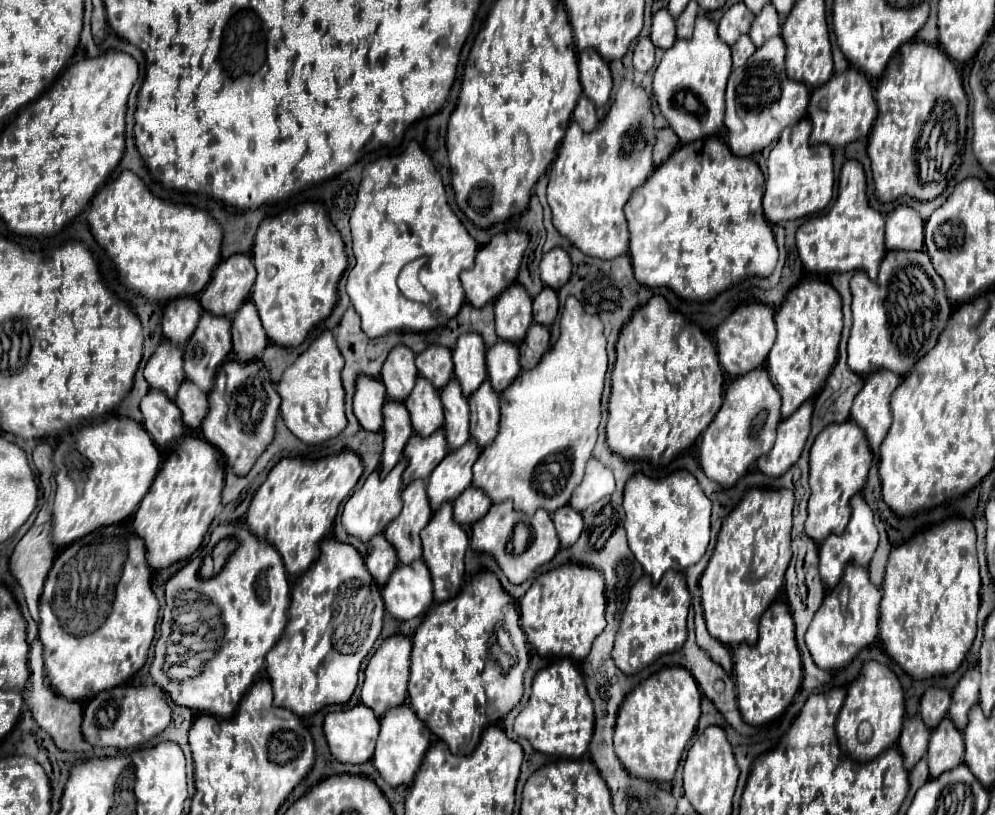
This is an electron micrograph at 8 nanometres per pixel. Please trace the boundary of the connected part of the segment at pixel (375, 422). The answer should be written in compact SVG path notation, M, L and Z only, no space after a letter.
M359 376L355 380L355 396L353 396L353 412L363 430L377 432L383 426L381 406L385 404L385 386L381 380L373 376Z

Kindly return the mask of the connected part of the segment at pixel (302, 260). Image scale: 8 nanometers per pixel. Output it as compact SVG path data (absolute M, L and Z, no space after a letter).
M317 202L277 218L263 218L253 248L257 282L251 300L259 310L263 328L279 346L299 346L309 330L325 320L337 302L337 282L347 268L345 244L327 210Z

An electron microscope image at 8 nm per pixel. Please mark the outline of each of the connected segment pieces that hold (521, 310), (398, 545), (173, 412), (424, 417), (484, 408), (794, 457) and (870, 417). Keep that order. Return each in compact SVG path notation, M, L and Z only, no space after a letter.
M511 284L497 300L495 300L495 330L501 340L507 342L523 342L527 328L533 322L531 316L531 296L521 284Z
M415 480L403 488L403 508L385 530L385 536L395 546L401 564L411 564L423 556L421 530L431 520L431 506L425 494L425 480Z
M149 390L141 400L143 428L157 446L173 446L185 432L181 410L177 404L159 390Z
M419 376L413 392L405 400L405 406L411 414L413 428L419 430L419 434L431 434L435 426L443 426L443 406L439 390L431 384L431 380Z
M483 382L469 398L471 406L471 438L483 448L497 434L499 426L499 396L491 382Z
M807 400L803 402L803 406L799 406L799 410L795 410L795 414L791 414L779 424L773 448L757 460L757 468L763 474L781 476L799 460L811 432L811 414L813 400Z
M877 370L865 376L863 390L857 394L851 406L851 418L865 430L873 454L879 454L879 446L891 426L889 398L901 384L901 376L889 370Z

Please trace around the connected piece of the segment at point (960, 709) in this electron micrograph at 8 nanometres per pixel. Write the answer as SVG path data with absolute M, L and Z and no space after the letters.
M973 666L961 676L961 680L957 682L953 690L953 698L951 698L949 716L959 730L967 726L967 714L971 706L977 704L977 700L979 700L979 670L977 666Z

